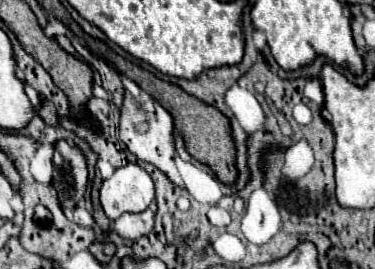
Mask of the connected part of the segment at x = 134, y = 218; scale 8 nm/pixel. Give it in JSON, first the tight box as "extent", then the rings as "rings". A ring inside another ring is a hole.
{"extent":[112,208,154,240],"rings":[[[148,208],[138,214],[122,214],[118,220],[114,220],[112,230],[128,240],[140,238],[154,230],[154,212]]]}

